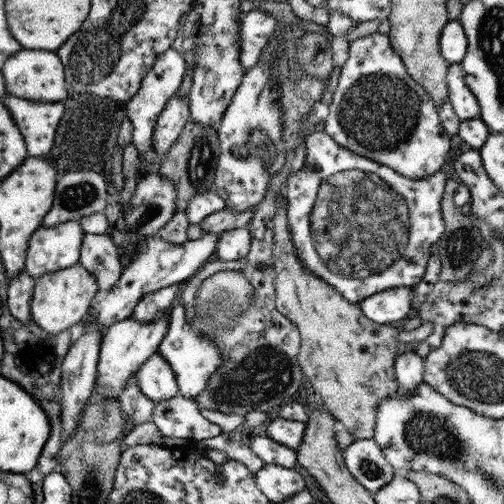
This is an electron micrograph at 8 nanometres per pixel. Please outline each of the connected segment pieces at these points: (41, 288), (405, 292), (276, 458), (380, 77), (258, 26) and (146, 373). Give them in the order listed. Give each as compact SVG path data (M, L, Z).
M80 261L68 268L36 277L31 300L32 320L42 326L42 329L58 334L82 322L82 319L89 315L92 298L98 290L97 279L80 264Z
M394 287L366 298L359 304L366 317L378 324L396 324L416 315L412 307L412 287Z
M257 430L248 435L250 448L265 465L275 465L293 469L297 463L297 452L279 444Z
M378 31L349 43L349 58L340 69L340 78L329 104L329 115L323 123L324 132L342 146L413 179L440 171L446 163L452 142L446 128L441 126L439 110L434 100L408 74L402 60L392 49L389 36Z
M258 8L242 14L238 43L240 43L240 63L244 70L254 69L264 49L269 42L270 35L276 29L276 18Z
M156 352L138 369L138 389L158 404L179 395L179 388L172 367Z

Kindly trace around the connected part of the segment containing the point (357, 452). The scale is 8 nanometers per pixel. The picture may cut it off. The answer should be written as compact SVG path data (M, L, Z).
M373 439L355 440L350 444L345 452L345 466L353 478L371 493L378 492L394 477L394 468L386 461L382 449Z

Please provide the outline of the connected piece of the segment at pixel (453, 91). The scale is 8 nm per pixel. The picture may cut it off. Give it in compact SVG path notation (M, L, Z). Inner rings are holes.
M460 63L451 64L447 72L448 98L454 112L461 121L479 118L480 105L476 95L466 86L464 71Z

